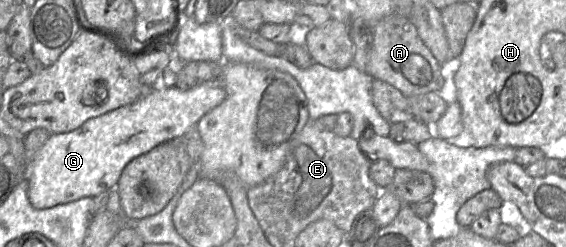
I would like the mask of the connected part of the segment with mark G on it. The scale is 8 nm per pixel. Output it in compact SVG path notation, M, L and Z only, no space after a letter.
M216 81L200 82L187 91L174 86L155 86L130 105L91 118L73 131L51 134L34 157L29 159L28 198L31 205L36 209L47 209L83 197L95 197L116 188L123 169L130 161L166 141L183 136L225 97L225 89Z

